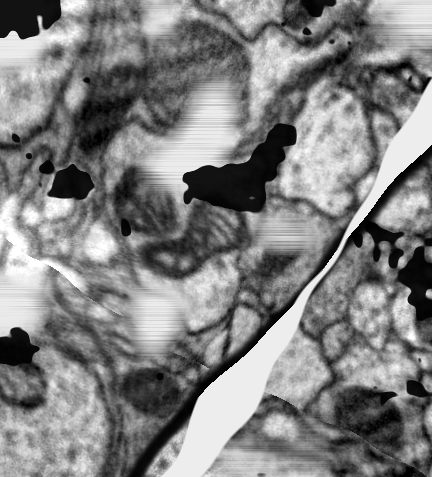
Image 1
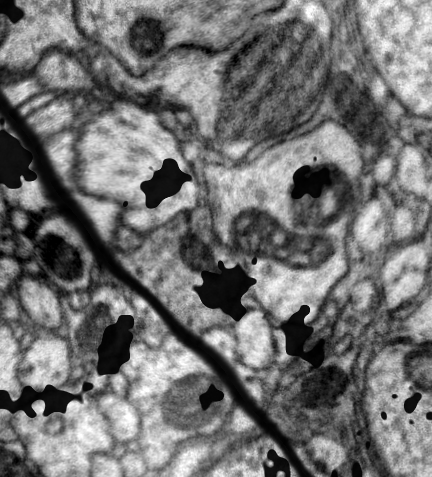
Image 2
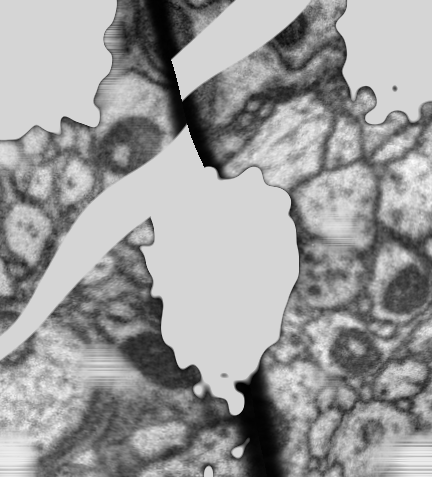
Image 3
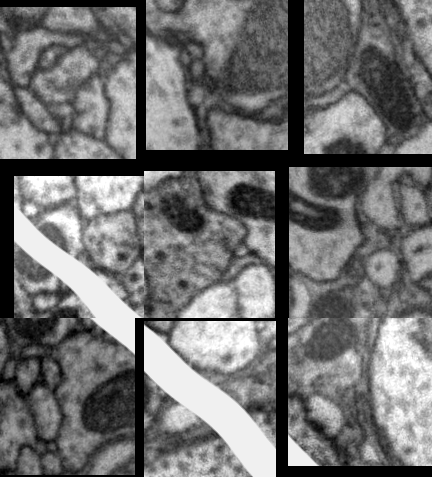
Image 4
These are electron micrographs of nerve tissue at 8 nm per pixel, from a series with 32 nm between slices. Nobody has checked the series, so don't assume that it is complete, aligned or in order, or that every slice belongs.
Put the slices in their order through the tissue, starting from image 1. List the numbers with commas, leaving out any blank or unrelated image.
1, 2, 3, 4

